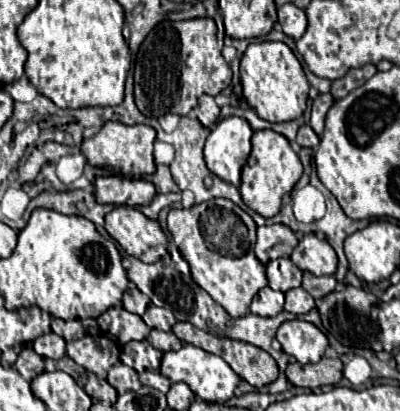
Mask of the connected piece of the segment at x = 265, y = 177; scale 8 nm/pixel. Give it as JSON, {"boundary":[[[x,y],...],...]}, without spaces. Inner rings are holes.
{"boundary":[[[256,131],[252,135],[252,153],[248,157],[248,163],[242,169],[242,183],[240,183],[240,195],[246,207],[260,213],[262,217],[274,217],[280,211],[282,197],[292,191],[292,187],[298,183],[302,175],[302,163],[292,151],[288,139],[276,131]]]}

